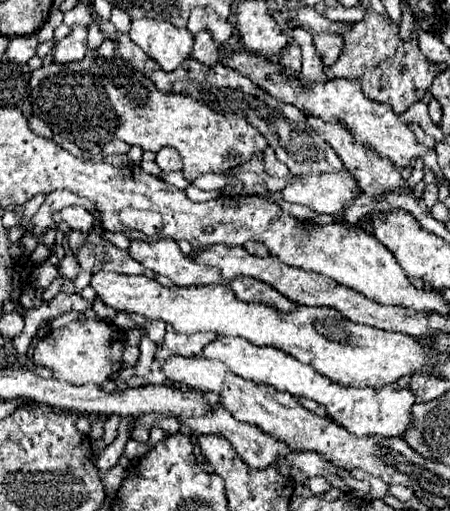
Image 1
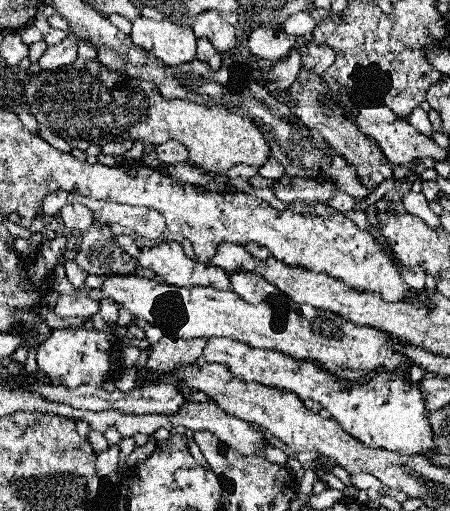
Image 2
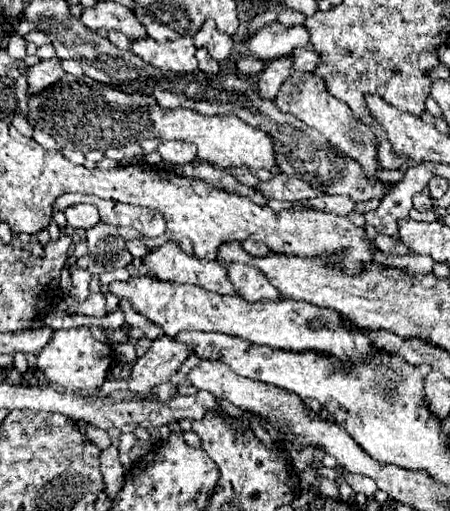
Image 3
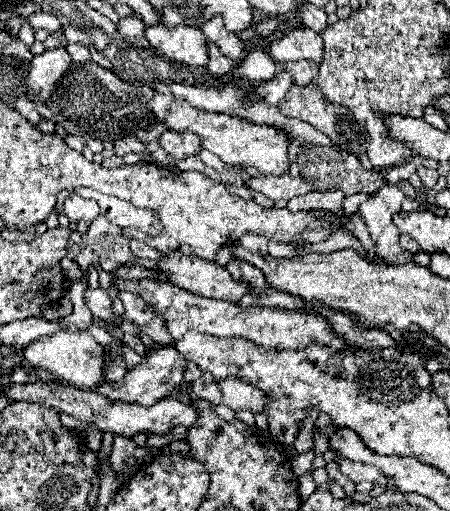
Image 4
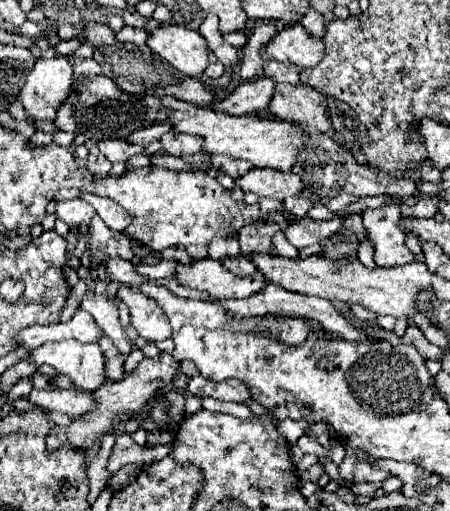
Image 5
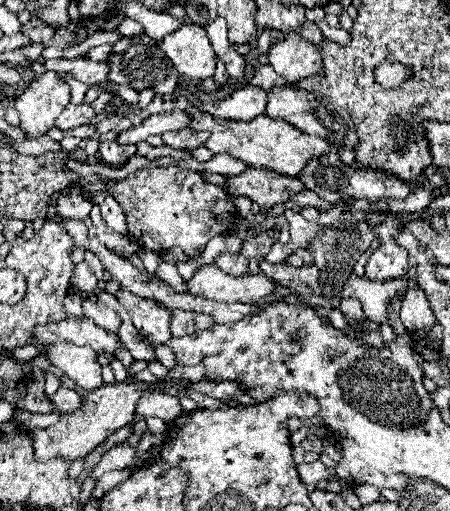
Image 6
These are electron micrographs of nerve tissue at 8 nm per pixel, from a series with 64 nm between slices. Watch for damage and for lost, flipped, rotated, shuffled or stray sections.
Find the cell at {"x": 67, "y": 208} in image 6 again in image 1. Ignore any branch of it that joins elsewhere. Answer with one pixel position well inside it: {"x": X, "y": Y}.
{"x": 79, "y": 219}

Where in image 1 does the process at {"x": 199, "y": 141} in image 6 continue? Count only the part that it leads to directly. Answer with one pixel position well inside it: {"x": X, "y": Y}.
{"x": 167, "y": 160}

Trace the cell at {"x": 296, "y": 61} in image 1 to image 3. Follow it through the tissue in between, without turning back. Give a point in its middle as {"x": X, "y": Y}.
{"x": 278, "y": 71}

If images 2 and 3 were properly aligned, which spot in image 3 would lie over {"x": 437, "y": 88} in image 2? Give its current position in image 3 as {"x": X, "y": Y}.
{"x": 438, "y": 82}

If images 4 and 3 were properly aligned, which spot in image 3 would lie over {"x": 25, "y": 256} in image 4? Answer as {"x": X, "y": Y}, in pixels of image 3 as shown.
{"x": 29, "y": 264}

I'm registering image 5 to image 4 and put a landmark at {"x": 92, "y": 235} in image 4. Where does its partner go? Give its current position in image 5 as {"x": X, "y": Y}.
{"x": 88, "y": 238}

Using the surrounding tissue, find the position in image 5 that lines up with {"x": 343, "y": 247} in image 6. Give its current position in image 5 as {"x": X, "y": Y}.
{"x": 344, "y": 241}

